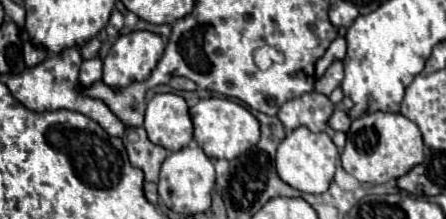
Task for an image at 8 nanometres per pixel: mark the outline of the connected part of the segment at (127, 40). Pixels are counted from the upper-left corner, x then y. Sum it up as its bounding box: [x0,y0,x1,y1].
[103,30,165,88]

